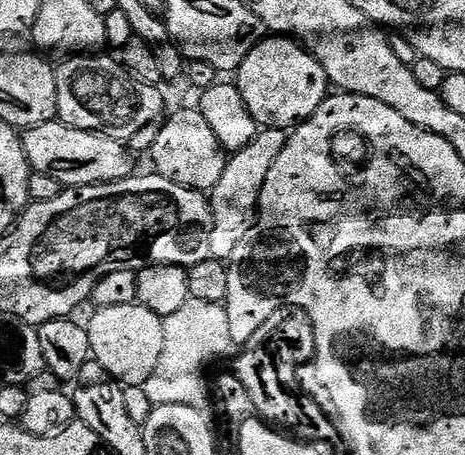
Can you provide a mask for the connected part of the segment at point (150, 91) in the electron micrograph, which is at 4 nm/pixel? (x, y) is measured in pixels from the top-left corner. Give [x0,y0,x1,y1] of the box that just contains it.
[56,55,165,142]

